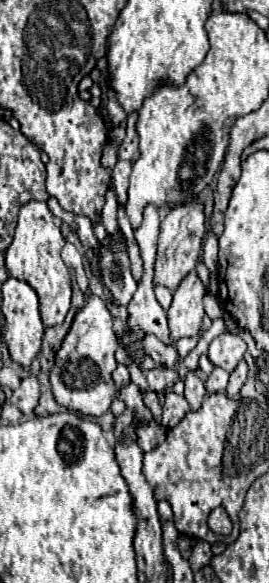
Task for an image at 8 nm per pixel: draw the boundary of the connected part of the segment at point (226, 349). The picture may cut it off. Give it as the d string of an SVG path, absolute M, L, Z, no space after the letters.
M222 333L218 335L208 349L208 357L216 367L222 367L226 371L234 371L236 365L242 361L246 353L246 343L234 335L234 333Z

